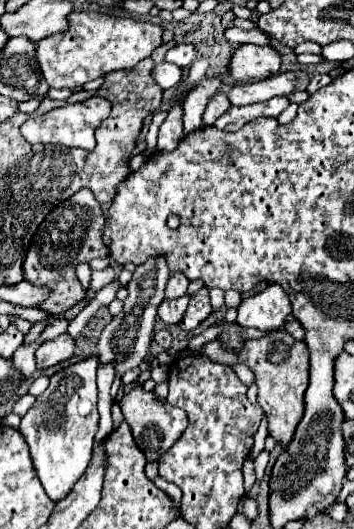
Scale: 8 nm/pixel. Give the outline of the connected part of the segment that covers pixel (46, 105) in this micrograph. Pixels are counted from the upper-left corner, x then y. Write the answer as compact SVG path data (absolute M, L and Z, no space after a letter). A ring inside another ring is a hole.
M45 96L43 100L41 100L41 104L33 114L42 115L47 114L47 112L53 110L54 108L61 107L66 104L66 101L59 101L59 100L51 100L49 96Z

